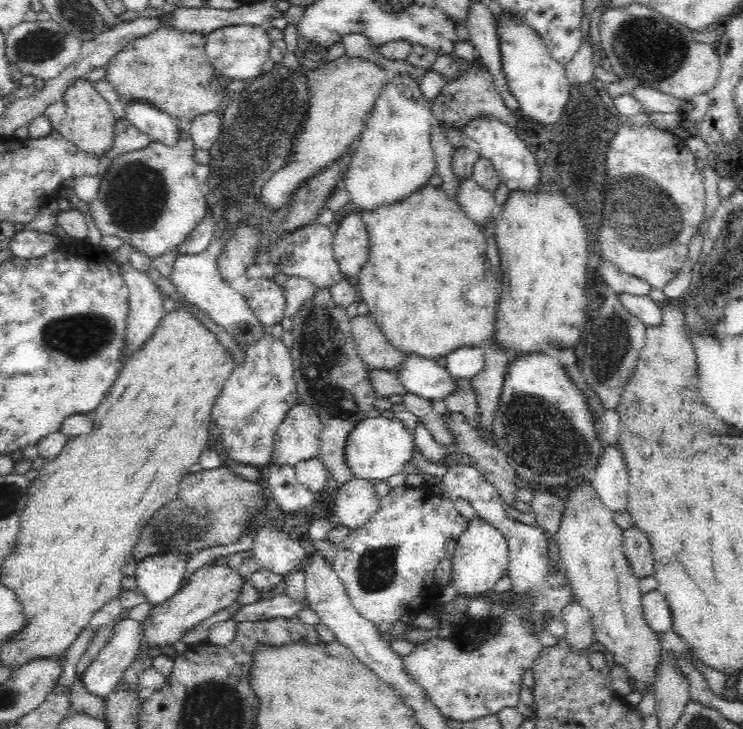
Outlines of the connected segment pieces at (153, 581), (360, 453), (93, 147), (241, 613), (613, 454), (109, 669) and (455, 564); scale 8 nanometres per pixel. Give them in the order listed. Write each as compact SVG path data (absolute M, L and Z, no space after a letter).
M182 553L147 556L135 570L137 588L151 605L162 604L181 588L188 558Z
M384 416L366 417L350 431L346 440L345 463L354 478L364 480L386 480L394 474L402 473L404 465L412 460L414 438L400 419Z
M77 78L67 89L63 96L66 105L65 115L62 118L59 132L66 140L74 143L78 149L86 151L91 156L102 156L110 150L113 143L113 130L115 116L105 98L86 78Z
M272 597L271 599L261 599L252 604L241 605L231 618L238 623L262 621L276 617L290 618L302 609L304 609L302 603Z
M618 445L603 448L598 466L591 474L591 483L608 510L628 511L629 474Z
M130 618L115 624L113 636L82 676L84 687L93 696L106 698L119 685L125 670L138 658L143 645L142 623Z
M474 517L468 520L467 527L456 537L454 552L451 557L452 569L448 585L438 588L434 602L436 605L451 604L458 595L470 598L493 589L494 584L507 572L508 540L502 531L495 529L490 523Z

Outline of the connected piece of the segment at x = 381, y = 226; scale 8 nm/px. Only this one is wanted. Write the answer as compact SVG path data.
M427 183L422 186L422 190L416 190L412 196L408 196L402 202L396 202L392 206L378 206L377 209L366 213L352 211L347 215L344 216L338 230L336 230L336 234L334 234L334 256L338 261L338 267L340 267L343 278L355 282L356 289L362 295L362 302L369 307L368 314L374 318L376 324L394 348L406 354L414 353L424 358L435 359L436 357L446 356L461 346L478 347L482 345L484 340L493 335L497 298L501 294L502 285L498 282L497 274L492 271L488 263L486 256L487 240L482 228L466 217L465 212L455 202L455 198L451 198L441 187L435 188L432 184Z

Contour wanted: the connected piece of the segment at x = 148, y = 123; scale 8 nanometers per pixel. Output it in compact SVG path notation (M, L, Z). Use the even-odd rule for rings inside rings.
M130 101L124 107L125 119L146 133L151 142L172 146L179 139L181 121L175 117L146 101Z

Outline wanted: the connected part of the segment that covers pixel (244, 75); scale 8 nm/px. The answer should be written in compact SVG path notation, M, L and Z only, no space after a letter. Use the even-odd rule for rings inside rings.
M266 25L224 26L207 35L206 49L208 61L216 72L230 81L254 79L270 63L271 40L266 33Z

